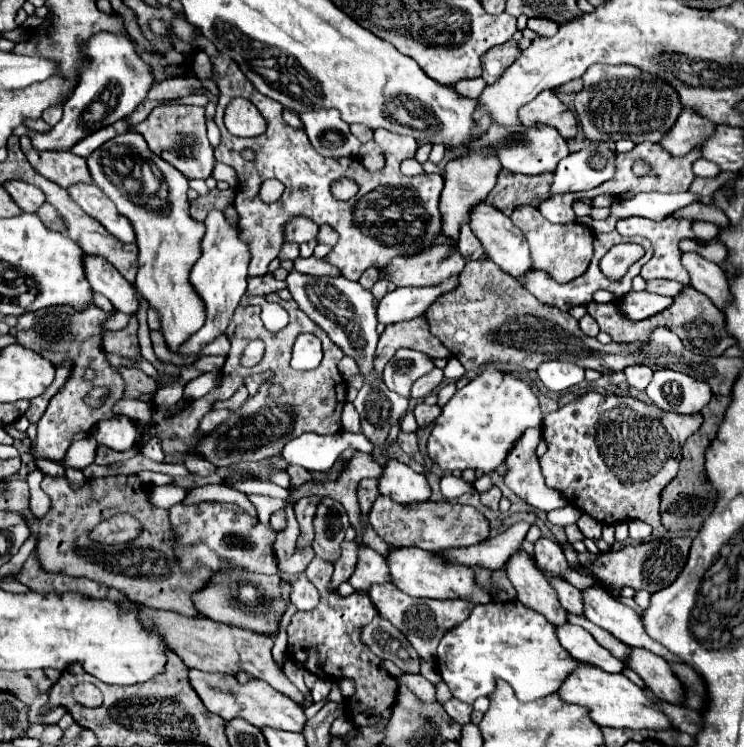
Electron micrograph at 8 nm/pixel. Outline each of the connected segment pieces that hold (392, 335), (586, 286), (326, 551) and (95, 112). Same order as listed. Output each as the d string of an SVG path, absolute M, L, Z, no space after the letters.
M417 317L411 321L399 321L393 325L387 325L381 333L381 345L377 345L375 355L375 371L377 375L383 373L385 363L395 355L399 347L419 349L421 353L427 353L429 357L451 357L451 351L429 333L425 317Z
M619 233L597 235L597 239L595 239L595 255L593 255L593 259L591 259L589 269L587 269L581 277L577 277L577 279L573 279L573 281L569 281L569 283L557 283L557 281L549 279L549 275L547 275L545 271L529 271L529 273L525 273L521 279L517 279L517 283L523 285L537 301L541 301L541 303L545 303L545 305L555 305L555 307L559 307L561 311L569 311L569 309L575 307L575 305L587 305L597 289L609 289L609 291L615 293L615 299L619 299L619 297L623 297L623 295L631 289L631 279L640 274L641 267L645 264L645 255L630 266L627 275L625 275L623 279L619 279L619 281L605 279L605 275L601 275L599 261L601 261L601 257L603 257L613 245L617 245L617 243L621 243L621 235L619 235Z
M323 497L319 501L319 511L313 517L313 551L323 561L335 563L341 555L341 541L345 537L345 531L349 529L347 513L341 503L337 503L331 497Z
M97 33L91 37L85 53L89 63L81 69L79 83L63 105L61 121L45 133L37 133L33 129L25 131L37 151L69 151L83 137L133 113L153 83L151 67L139 59L133 43L121 35Z

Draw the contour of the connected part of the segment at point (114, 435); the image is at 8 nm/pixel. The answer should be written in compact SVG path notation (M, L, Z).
M113 415L111 419L103 419L93 429L97 443L107 445L115 451L129 451L137 443L137 427L125 415Z

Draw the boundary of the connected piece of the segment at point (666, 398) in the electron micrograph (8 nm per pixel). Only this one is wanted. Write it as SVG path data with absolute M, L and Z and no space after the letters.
M671 369L655 371L645 393L653 405L673 413L699 413L713 397L705 381Z

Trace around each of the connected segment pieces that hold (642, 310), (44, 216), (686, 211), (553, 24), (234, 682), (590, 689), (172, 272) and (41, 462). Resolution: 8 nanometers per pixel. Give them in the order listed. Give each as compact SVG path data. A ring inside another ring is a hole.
M629 291L625 295L625 299L621 299L619 309L621 313L631 319L631 321L641 321L641 319L647 319L663 309L667 309L671 305L671 297L663 297L663 295L655 295L655 293L647 293L647 291Z
M43 203L41 207L39 207L39 211L37 211L37 215L41 217L41 221L45 223L45 227L49 227L51 231L65 231L65 225L63 225L63 221L61 221L61 225L59 225L59 215L57 215L57 211L49 205L49 203Z
M691 203L687 207L681 207L677 211L673 211L669 217L675 217L675 219L701 219L701 221L711 221L715 225L725 225L727 223L727 217L723 215L723 211L719 211L717 207L711 207L711 205L703 205L703 203Z
M531 17L527 27L533 29L537 35L555 35L559 29L559 23L547 17Z
M195 667L187 669L187 671L189 671L189 683L197 691L197 695L201 697L205 707L211 713L221 715L227 721L239 717L257 727L273 727L273 729L285 729L285 731L301 731L307 721L303 709L297 703L293 703L289 697L281 695L279 691L275 691L273 687L269 687L269 683L265 683L261 679L249 677L245 683L241 683L235 675L209 673L209 671L201 671Z
M579 663L579 667L575 667L567 675L565 683L561 683L557 695L565 703L573 703L573 705L585 707L589 717L597 725L627 727L627 729L671 729L669 719L663 715L663 711L655 703L651 703L643 695L641 687L631 683L625 675L621 675L621 673L609 675L607 671L601 671L593 663Z
M129 131L123 137L117 137L113 143L129 145L135 153L139 153L139 157L151 159L163 173L163 179L169 187L169 207L167 209L145 209L141 205L135 205L127 193L121 193L111 181L107 181L107 175L103 173L103 167L101 167L99 151L95 151L93 155L87 157L87 167L89 167L93 183L115 203L117 211L121 215L125 215L135 229L135 237L137 237L135 243L139 247L139 259L137 259L139 271L137 271L135 287L149 301L149 305L153 305L161 313L161 333L163 333L167 345L173 351L177 351L177 347L189 335L199 331L205 321L205 307L189 283L189 269L201 255L199 241L205 235L205 225L201 221L195 221L189 215L187 179L175 167L171 167L167 161L153 155L153 151L149 151L147 143L145 143L145 139L141 139L141 135L137 135L135 131ZM119 139L123 139L123 141L119 141Z
M37 459L35 461L37 467L45 473L45 475L63 475L63 467L55 461L49 461L49 459Z

